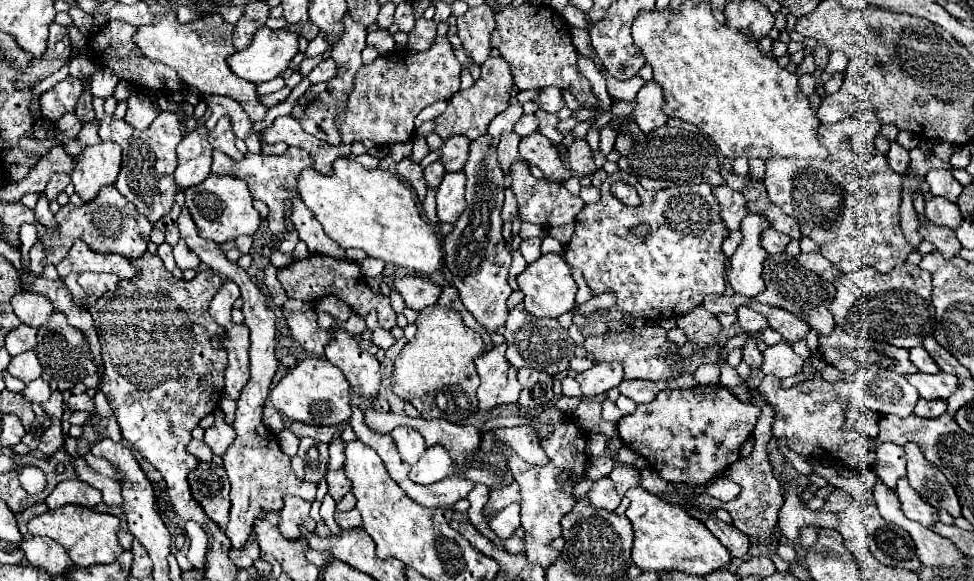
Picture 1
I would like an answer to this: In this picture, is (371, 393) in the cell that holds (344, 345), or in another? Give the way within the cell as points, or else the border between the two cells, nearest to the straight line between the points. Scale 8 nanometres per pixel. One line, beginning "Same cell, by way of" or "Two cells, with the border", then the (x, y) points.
Same cell, by way of (358, 362), (370, 366)

